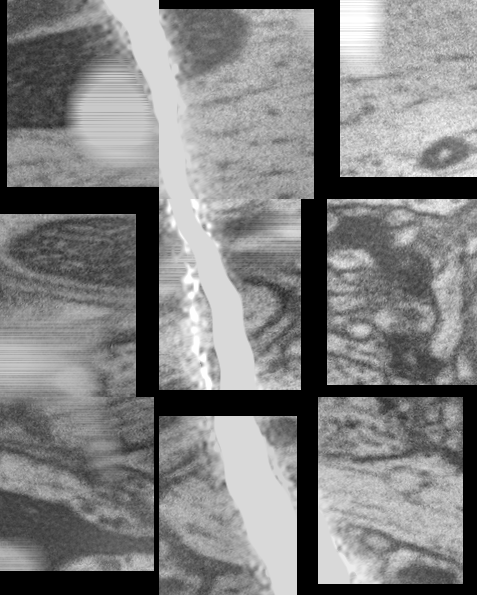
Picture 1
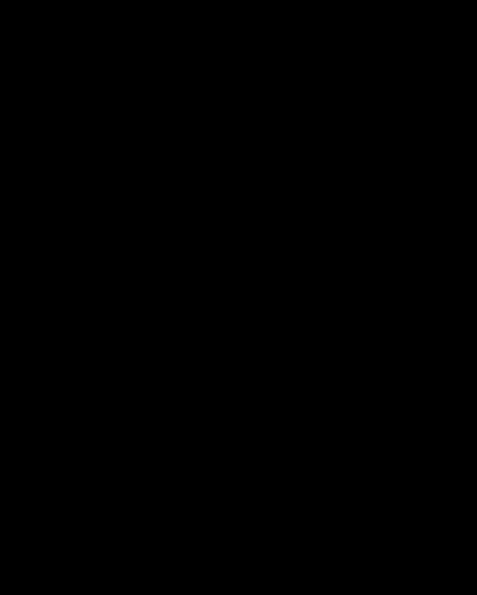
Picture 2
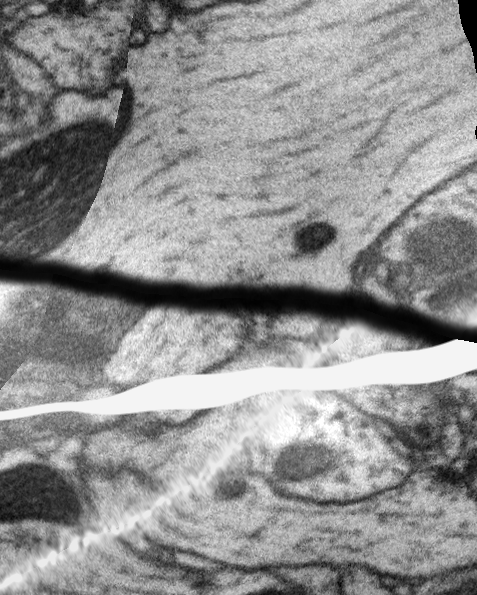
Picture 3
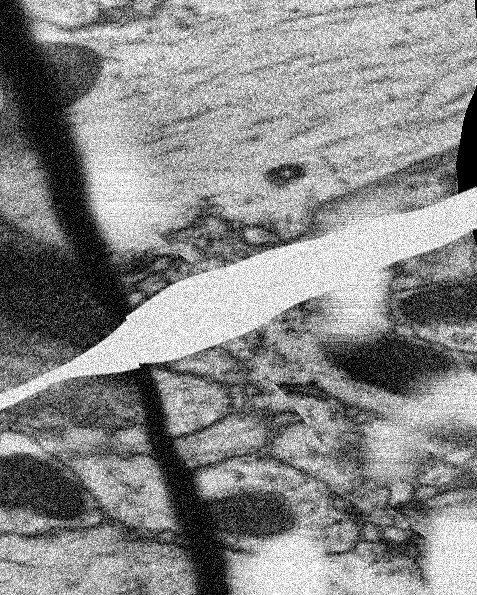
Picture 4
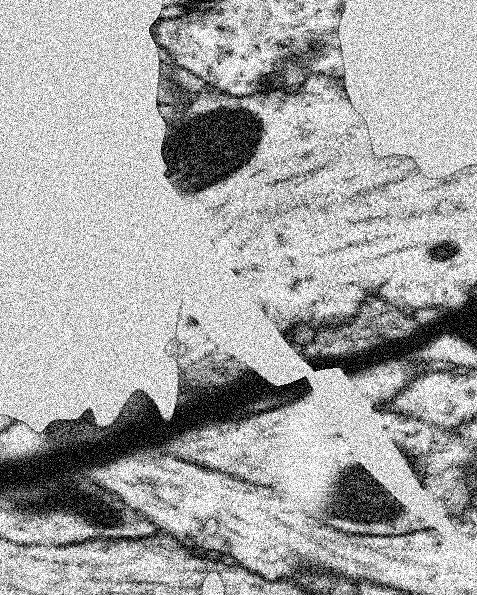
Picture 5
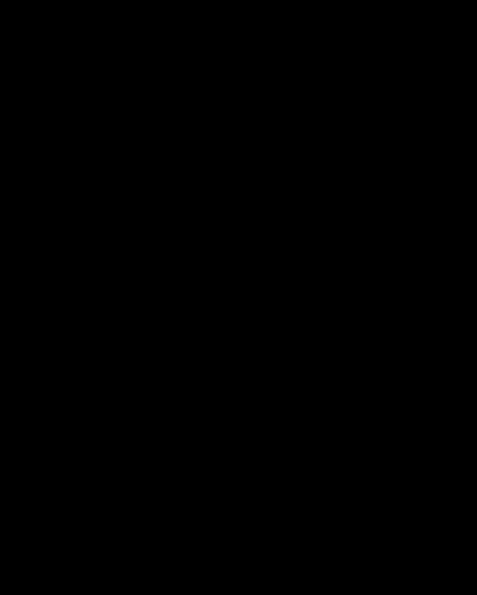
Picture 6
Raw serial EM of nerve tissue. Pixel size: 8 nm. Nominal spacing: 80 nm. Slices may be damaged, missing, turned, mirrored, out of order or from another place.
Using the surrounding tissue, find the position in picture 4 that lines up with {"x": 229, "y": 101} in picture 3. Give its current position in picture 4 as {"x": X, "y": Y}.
{"x": 212, "y": 68}

